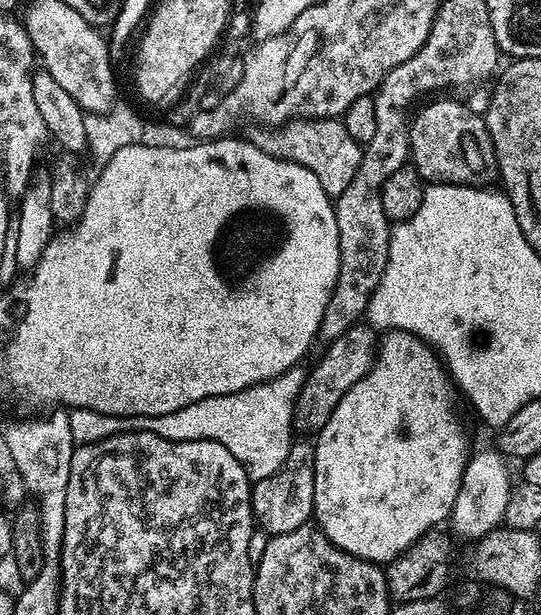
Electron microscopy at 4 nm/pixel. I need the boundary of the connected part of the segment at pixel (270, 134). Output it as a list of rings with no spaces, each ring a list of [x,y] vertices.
[[[292,118],[275,130],[269,127],[255,129],[250,133],[249,140],[259,150],[313,171],[313,175],[320,180],[321,187],[333,199],[343,193],[359,167],[362,146],[351,137],[342,120],[338,118]]]

